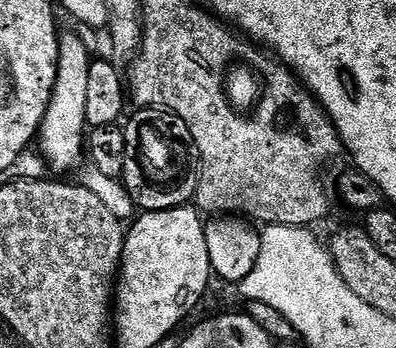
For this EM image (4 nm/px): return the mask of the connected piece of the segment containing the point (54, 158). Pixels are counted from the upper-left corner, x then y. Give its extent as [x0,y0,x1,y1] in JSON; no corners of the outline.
[37,32,92,174]

